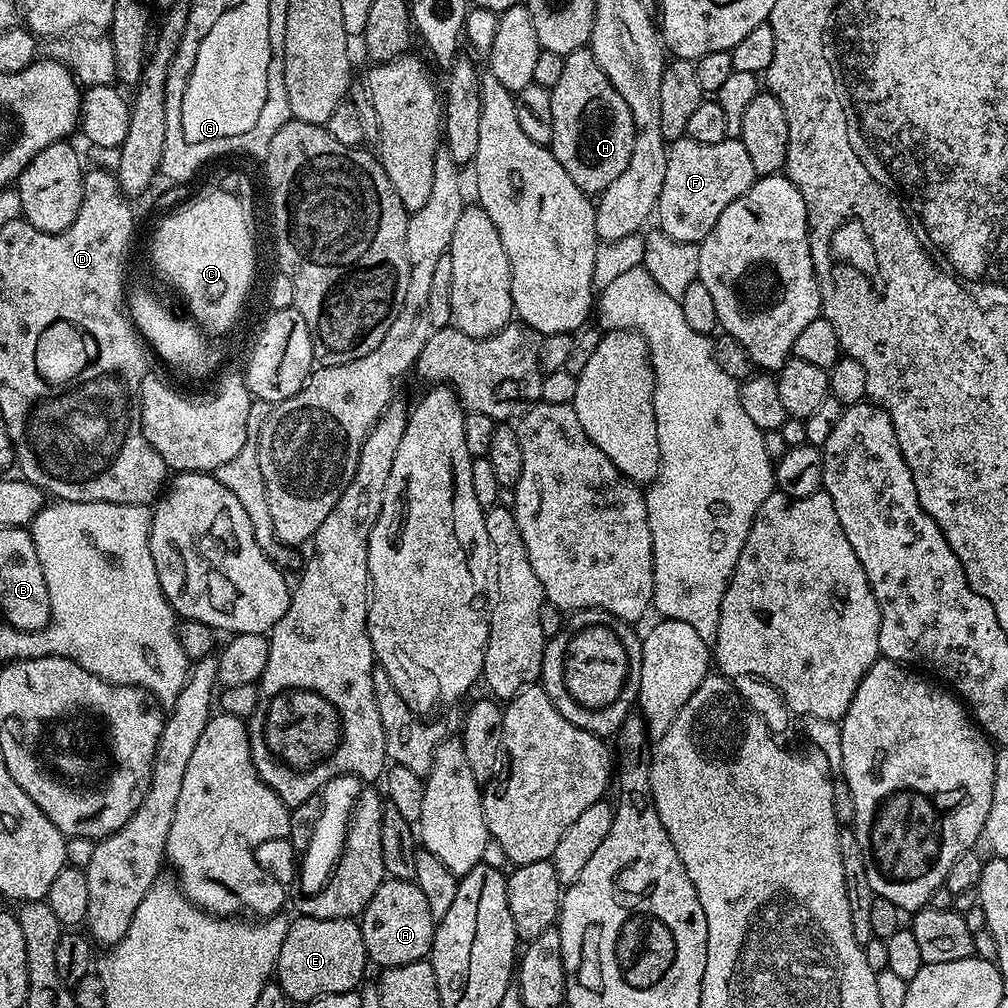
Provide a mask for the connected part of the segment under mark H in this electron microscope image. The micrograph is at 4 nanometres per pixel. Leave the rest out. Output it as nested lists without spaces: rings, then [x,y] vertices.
[[[587,47],[574,50],[564,57],[558,86],[550,91],[550,110],[554,114],[554,134],[550,145],[552,158],[560,163],[560,168],[566,170],[570,178],[574,178],[574,186],[579,191],[585,194],[606,191],[610,182],[614,182],[614,178],[618,178],[618,174],[628,168],[630,154],[634,150],[636,127],[630,106],[622,99],[622,94],[610,86],[610,78],[606,78],[602,66],[598,66],[594,54]]]

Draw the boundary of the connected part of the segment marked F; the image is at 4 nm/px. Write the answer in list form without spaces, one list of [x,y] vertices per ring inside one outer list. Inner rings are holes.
[[[687,138],[671,141],[666,179],[662,181],[662,194],[656,200],[659,231],[678,242],[699,245],[714,230],[722,210],[734,198],[746,194],[756,179],[754,162],[750,162],[750,154],[746,154],[746,146],[738,138],[722,142],[694,142]]]

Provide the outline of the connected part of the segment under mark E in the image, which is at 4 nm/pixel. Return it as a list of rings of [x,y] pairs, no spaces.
[[[297,915],[295,919],[286,930],[282,950],[278,950],[274,973],[275,983],[279,984],[289,1001],[296,1003],[297,1000],[297,1005],[303,1006],[308,1000],[316,1000],[319,996],[359,989],[365,979],[364,967],[370,964],[359,923],[352,918],[323,920]]]

